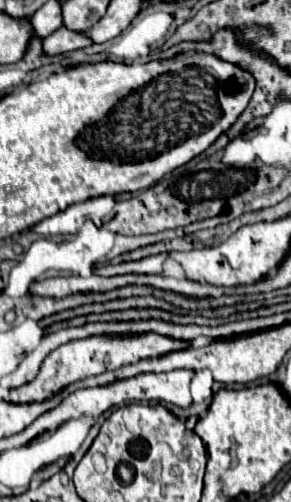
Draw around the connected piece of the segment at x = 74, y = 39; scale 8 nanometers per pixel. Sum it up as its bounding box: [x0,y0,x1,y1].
[43,26,93,54]

